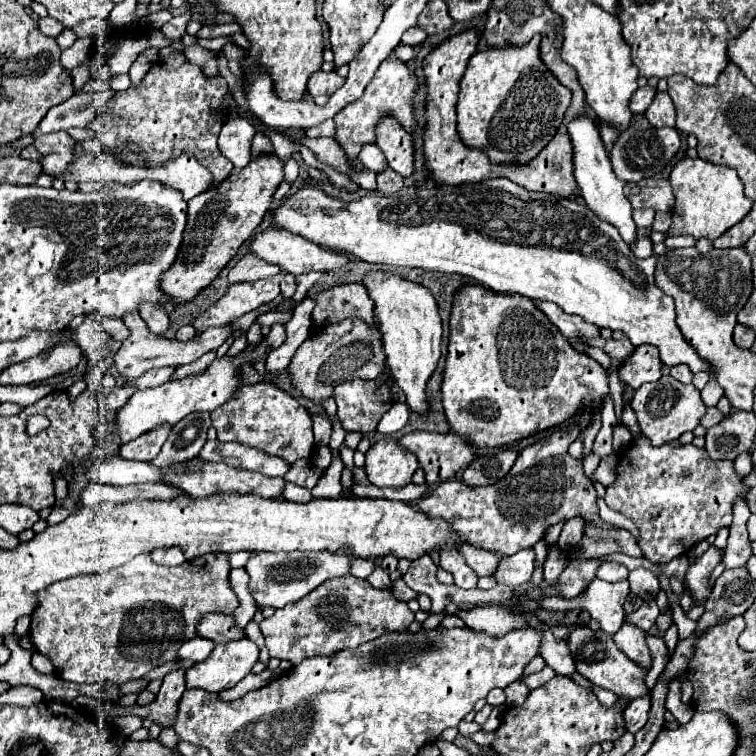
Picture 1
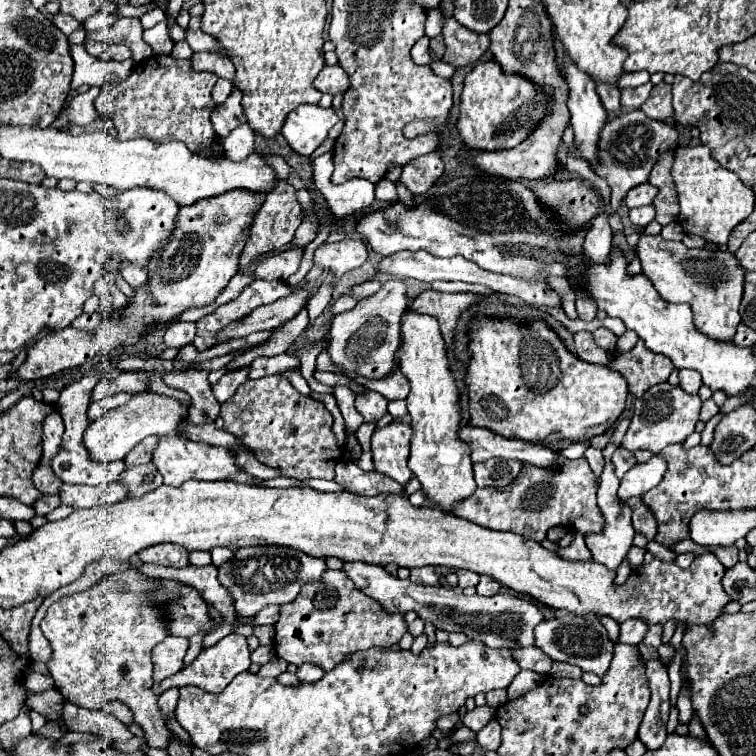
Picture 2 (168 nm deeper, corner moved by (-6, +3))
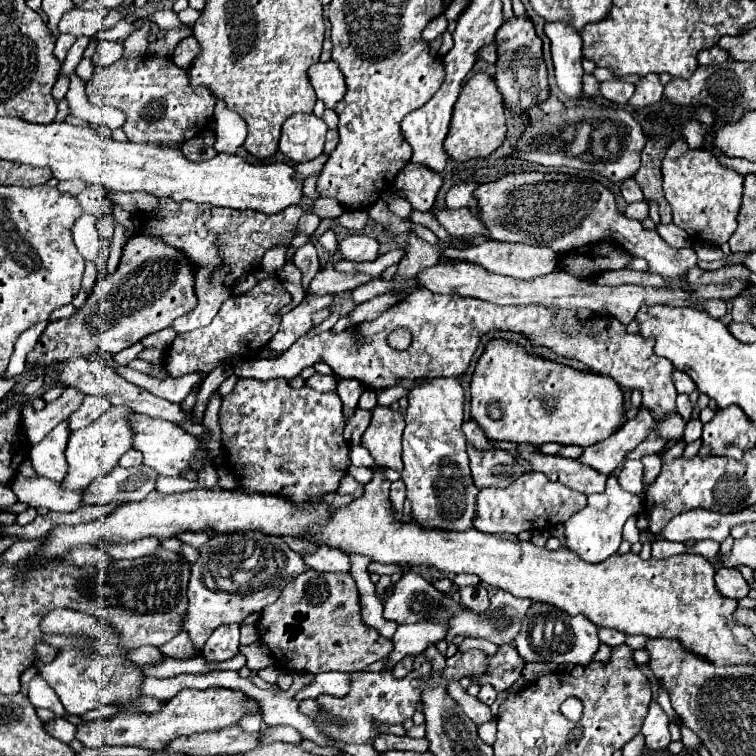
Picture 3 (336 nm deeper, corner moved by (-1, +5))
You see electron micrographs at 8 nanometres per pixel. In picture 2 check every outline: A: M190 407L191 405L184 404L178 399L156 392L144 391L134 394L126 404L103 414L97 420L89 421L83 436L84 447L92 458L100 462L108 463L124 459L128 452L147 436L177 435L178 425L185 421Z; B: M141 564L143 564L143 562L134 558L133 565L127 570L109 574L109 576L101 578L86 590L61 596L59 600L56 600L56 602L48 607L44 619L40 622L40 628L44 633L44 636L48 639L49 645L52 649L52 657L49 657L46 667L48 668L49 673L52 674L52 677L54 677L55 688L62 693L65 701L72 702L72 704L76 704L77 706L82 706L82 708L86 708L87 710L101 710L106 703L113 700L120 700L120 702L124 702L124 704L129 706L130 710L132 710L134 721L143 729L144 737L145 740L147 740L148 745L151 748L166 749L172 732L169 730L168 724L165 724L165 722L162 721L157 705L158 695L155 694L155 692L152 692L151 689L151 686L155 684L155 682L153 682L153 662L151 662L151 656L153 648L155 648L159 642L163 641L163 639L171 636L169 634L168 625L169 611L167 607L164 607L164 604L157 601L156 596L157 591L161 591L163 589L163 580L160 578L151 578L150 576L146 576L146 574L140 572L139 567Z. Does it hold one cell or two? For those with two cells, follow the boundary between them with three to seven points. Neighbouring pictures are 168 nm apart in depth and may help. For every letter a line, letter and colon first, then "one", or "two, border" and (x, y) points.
A: one
B: one

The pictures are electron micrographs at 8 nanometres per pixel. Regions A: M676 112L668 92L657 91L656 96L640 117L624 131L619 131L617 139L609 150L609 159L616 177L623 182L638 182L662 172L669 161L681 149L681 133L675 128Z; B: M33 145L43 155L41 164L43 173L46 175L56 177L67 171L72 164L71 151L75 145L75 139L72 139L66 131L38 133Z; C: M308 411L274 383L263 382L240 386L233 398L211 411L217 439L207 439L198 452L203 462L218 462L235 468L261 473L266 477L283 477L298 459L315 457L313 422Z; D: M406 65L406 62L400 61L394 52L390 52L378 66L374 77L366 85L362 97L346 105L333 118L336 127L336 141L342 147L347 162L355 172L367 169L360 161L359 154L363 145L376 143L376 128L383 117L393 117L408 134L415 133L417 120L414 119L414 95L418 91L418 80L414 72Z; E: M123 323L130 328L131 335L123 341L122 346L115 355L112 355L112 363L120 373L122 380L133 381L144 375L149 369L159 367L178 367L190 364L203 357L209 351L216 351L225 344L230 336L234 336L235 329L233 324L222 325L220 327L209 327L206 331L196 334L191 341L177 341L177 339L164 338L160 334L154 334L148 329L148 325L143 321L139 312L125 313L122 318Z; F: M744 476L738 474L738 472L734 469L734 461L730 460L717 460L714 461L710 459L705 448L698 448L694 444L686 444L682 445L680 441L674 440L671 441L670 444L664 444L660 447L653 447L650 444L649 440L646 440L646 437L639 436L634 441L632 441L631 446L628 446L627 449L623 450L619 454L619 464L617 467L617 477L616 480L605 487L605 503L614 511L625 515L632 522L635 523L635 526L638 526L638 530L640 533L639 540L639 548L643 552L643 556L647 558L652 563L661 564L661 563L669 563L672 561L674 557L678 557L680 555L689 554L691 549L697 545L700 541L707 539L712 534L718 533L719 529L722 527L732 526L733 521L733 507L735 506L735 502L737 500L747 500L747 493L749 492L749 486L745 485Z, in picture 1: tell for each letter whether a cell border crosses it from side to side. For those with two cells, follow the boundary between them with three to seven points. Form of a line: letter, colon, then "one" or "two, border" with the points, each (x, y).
A: two, border (641, 116), (655, 127), (671, 126), (674, 128)
B: one
C: two, border (217, 438), (223, 441), (234, 440), (257, 447), (270, 455), (280, 456), (290, 465)
D: one
E: one
F: one

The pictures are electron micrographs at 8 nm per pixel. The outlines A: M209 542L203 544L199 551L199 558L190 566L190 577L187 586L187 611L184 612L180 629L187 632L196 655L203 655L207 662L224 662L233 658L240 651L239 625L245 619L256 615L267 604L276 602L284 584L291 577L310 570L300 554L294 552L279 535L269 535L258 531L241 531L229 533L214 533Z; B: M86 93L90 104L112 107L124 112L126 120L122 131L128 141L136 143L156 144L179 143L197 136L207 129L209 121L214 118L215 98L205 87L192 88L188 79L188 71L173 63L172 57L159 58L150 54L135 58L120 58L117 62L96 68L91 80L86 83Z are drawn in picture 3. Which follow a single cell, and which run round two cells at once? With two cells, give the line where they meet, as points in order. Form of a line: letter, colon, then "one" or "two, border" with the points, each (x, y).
A: two, border (238, 625), (233, 622), (215, 627), (203, 644), (202, 654)
B: one

